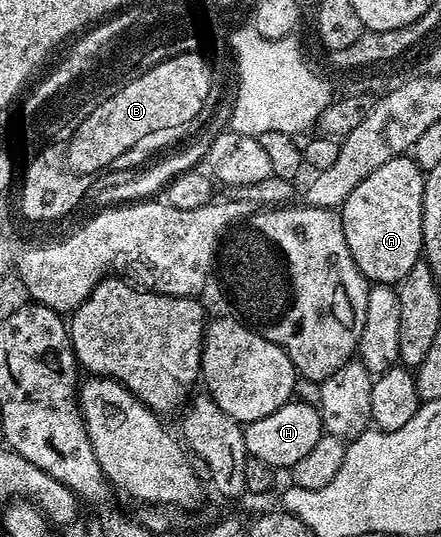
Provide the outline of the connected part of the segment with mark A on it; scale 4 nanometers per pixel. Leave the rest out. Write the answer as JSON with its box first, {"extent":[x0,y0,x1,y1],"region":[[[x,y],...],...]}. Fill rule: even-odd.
{"extent":[339,155,425,286],"region":[[[402,155],[392,157],[383,167],[371,171],[363,183],[347,195],[347,199],[341,204],[339,216],[343,223],[343,235],[347,235],[347,247],[351,251],[351,259],[359,267],[359,271],[366,281],[378,285],[396,286],[397,282],[415,267],[417,261],[422,260],[423,250],[423,191],[425,190],[425,173],[413,161],[412,156]]]}

